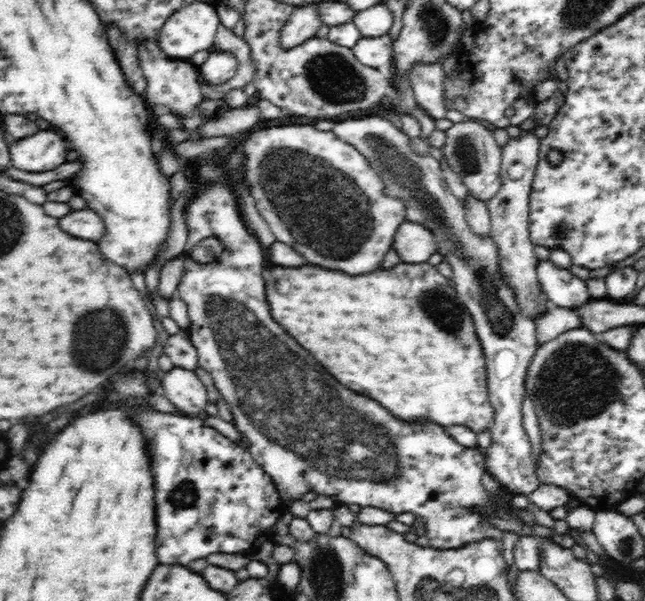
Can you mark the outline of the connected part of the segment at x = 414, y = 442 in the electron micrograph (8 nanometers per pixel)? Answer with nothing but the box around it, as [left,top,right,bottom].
[175,153,507,550]

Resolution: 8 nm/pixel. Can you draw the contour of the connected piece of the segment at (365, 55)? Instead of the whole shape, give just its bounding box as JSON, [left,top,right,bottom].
[351,34,393,70]

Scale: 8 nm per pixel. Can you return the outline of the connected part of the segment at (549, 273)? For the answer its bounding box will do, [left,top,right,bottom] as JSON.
[538,262,593,309]

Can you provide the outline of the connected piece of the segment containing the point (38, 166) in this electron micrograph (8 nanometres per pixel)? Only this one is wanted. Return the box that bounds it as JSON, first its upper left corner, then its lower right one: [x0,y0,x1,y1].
[9,129,67,172]

